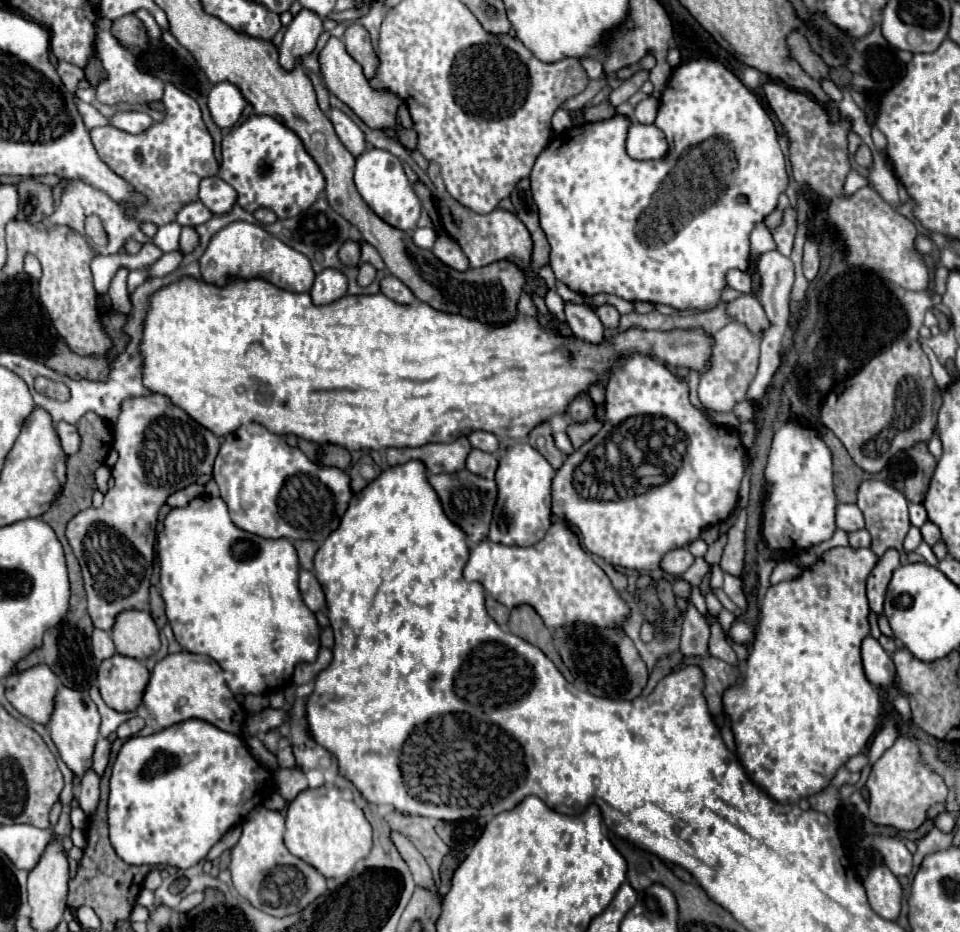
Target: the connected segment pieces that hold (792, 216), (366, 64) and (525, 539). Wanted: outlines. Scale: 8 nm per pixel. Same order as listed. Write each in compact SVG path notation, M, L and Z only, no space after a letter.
M787 208L787 210L785 210L785 216L783 216L783 224L781 224L781 226L777 228L777 232L773 234L775 244L777 244L777 250L779 250L781 254L785 254L785 256L791 254L795 232L797 232L797 210Z
M351 24L351 26L347 26L347 30L343 34L343 42L345 42L351 58L355 58L363 66L365 76L371 80L377 72L379 58L371 46L369 32L361 24Z
M527 442L509 444L499 456L499 468L495 474L497 502L493 508L493 520L489 540L507 546L533 546L547 534L551 520L551 480L555 476L553 466Z

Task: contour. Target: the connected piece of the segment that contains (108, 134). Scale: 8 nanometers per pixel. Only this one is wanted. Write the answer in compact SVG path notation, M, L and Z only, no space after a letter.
M167 84L163 102L167 112L165 120L137 136L113 126L99 126L91 130L91 142L99 158L117 176L125 178L135 192L145 196L145 204L139 204L135 210L125 208L125 216L141 222L153 222L157 226L173 222L185 204L199 200L199 182L207 176L215 176L219 170L213 156L213 138L201 118L199 104L185 92L171 88L171 84Z

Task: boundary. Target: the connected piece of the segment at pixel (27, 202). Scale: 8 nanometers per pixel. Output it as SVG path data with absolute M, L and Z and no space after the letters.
M21 178L17 182L19 192L19 214L17 220L25 222L43 222L53 212L53 194L51 186L39 182L37 178Z

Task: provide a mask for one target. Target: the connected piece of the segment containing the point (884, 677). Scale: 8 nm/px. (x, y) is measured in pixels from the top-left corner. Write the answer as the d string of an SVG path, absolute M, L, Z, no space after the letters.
M867 636L861 642L861 658L863 658L863 668L869 682L873 682L875 686L893 684L895 664L873 636Z

